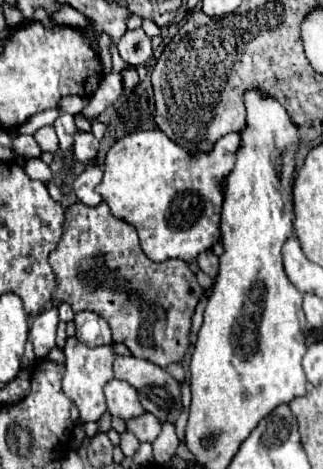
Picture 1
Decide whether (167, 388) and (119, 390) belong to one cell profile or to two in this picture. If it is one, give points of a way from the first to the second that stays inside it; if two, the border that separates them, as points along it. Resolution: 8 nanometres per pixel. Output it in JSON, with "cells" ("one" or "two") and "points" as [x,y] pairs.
{"cells":"two","points":[[114,378],[127,381],[127,383],[130,383],[131,385],[133,385],[133,387],[135,387],[141,405],[143,406],[143,409],[146,412]]}

